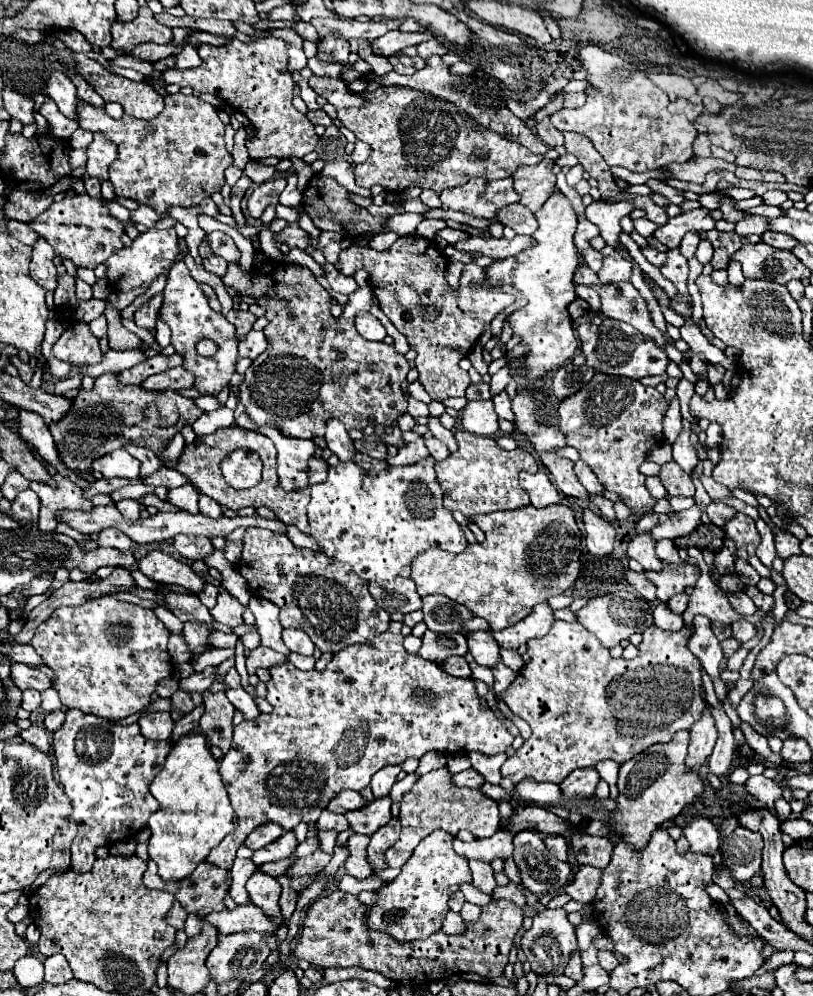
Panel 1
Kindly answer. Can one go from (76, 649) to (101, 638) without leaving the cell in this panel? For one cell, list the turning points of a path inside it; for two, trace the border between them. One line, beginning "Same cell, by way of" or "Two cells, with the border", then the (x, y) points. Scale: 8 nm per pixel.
Same cell, by way of (86, 640)

